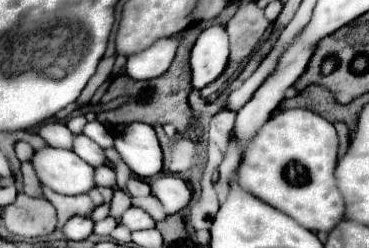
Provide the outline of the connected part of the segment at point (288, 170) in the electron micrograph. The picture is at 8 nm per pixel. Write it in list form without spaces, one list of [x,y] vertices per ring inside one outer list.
[[[305,108],[275,112],[247,146],[239,166],[239,184],[289,214],[303,228],[319,232],[333,230],[345,212],[343,194],[335,182],[339,138],[335,126]]]

